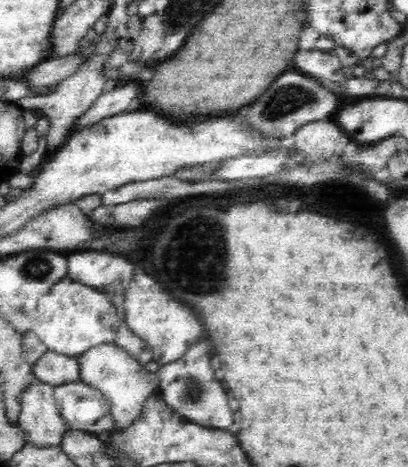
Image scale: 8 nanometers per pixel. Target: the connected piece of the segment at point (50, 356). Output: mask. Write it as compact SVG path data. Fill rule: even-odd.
M46 350L34 363L35 377L52 384L78 381L82 375L82 364L78 356L64 355L54 350Z

